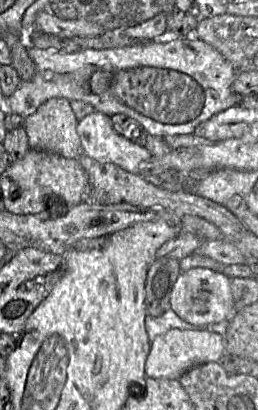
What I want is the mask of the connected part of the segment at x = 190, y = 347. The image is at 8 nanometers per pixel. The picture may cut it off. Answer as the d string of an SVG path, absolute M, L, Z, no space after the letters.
M171 329L151 343L151 351L145 364L147 377L179 379L189 369L207 363L218 362L225 353L224 338L208 330Z

